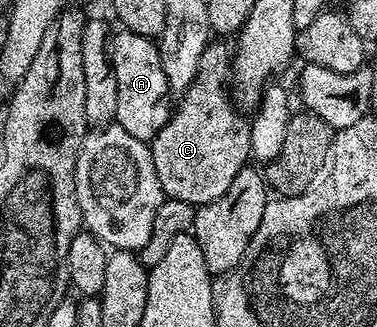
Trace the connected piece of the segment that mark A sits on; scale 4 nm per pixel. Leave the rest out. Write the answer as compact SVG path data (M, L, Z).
M119 29L112 38L114 71L116 72L116 116L114 122L128 136L149 143L150 139L170 121L172 113L172 95L168 76L160 68L160 52L155 39L145 38L131 30Z

